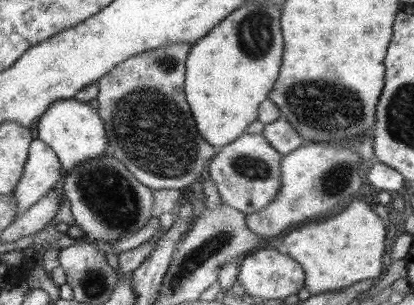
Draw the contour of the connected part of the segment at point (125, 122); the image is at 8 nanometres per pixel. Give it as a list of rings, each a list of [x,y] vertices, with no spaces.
[[[176,43],[165,45],[159,49],[151,49],[146,52],[138,53],[136,56],[131,56],[127,60],[120,62],[112,72],[105,74],[98,82],[98,95],[96,96],[99,108],[96,109],[101,120],[104,120],[105,130],[109,139],[109,152],[112,156],[119,160],[125,168],[131,171],[131,174],[147,188],[154,190],[163,189],[182,189],[186,191],[187,186],[192,182],[201,178],[201,172],[205,170],[211,158],[216,155],[217,148],[207,143],[197,130],[189,103],[186,101],[184,93],[185,78],[186,78],[186,60],[189,54],[190,46],[186,43]]]

